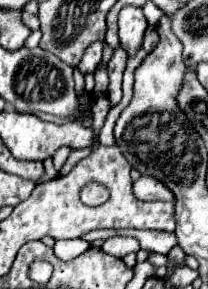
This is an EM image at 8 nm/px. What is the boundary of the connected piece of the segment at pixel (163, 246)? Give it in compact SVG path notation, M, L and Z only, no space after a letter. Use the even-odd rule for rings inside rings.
M100 229L93 230L81 238L92 242L97 239L108 239L108 237L116 236L132 236L136 237L142 245L142 249L160 253L160 255L168 255L172 247L178 245L176 237L172 233L160 233L154 230L137 230L137 229Z

